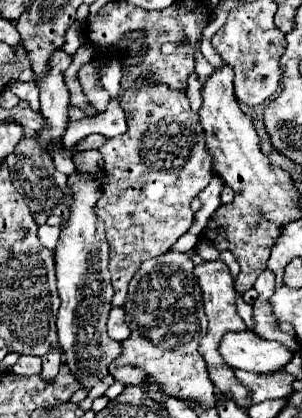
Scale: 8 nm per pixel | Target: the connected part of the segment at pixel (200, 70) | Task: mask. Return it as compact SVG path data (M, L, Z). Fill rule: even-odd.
M202 35L200 37L200 41L196 44L196 67L195 72L198 75L199 82L201 84L201 90L203 88L203 85L208 77L210 77L213 72L214 68L211 66L211 64L208 63L208 61L204 58L204 56L201 53L200 45L202 41Z

